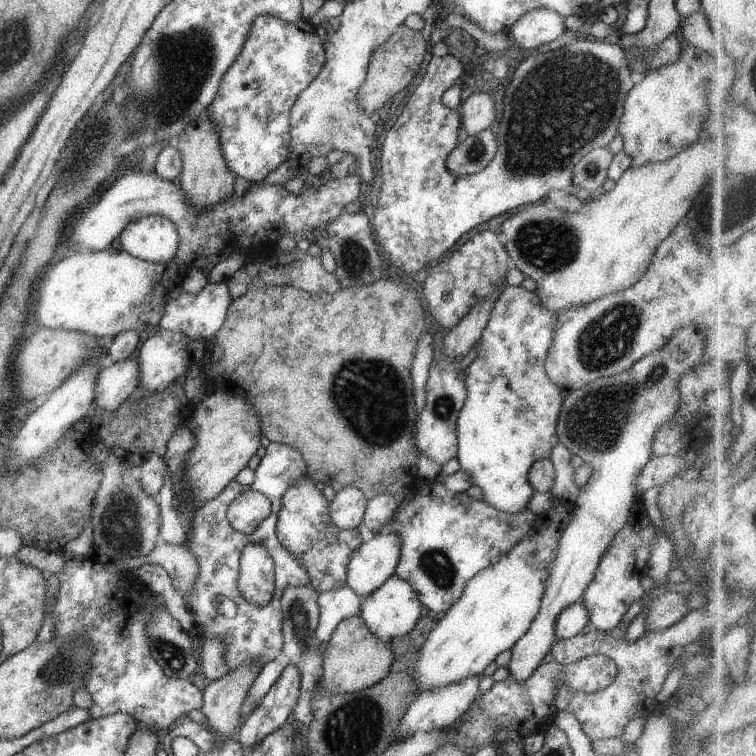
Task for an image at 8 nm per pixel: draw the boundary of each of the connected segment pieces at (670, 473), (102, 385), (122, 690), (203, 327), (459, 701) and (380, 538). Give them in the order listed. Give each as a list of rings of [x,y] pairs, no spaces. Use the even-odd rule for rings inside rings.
[[[652,456],[637,476],[635,482],[637,490],[643,494],[653,486],[664,485],[674,476],[678,476],[679,472],[682,471],[682,466],[686,465],[684,456]]]
[[[137,359],[116,361],[113,366],[102,368],[96,377],[93,407],[117,411],[138,388],[139,374]]]
[[[64,550],[64,552],[60,552],[63,554],[64,567],[60,572],[56,574],[47,574],[46,580],[48,580],[48,576],[56,575],[58,580],[60,581],[60,587],[58,590],[58,594],[52,599],[47,599],[45,602],[45,611],[50,614],[54,614],[54,618],[56,618],[56,623],[54,624],[54,637],[62,637],[68,640],[76,641],[77,637],[83,639],[91,648],[93,655],[89,660],[89,671],[83,676],[83,686],[86,687],[86,690],[90,693],[92,697],[92,707],[89,709],[91,712],[91,718],[101,719],[102,717],[113,715],[114,713],[124,713],[135,718],[136,722],[140,726],[144,726],[155,732],[156,730],[164,730],[164,728],[170,726],[172,722],[177,722],[180,717],[186,715],[193,708],[199,709],[203,704],[203,694],[202,691],[198,688],[197,684],[192,683],[192,679],[182,680],[182,679],[173,679],[167,677],[164,674],[160,665],[154,660],[154,657],[150,654],[149,640],[148,635],[146,634],[146,625],[152,620],[153,617],[153,606],[152,605],[144,605],[143,602],[140,601],[142,599],[151,599],[154,601],[157,596],[158,598],[162,598],[162,596],[157,595],[149,590],[149,588],[137,581],[134,581],[132,578],[132,574],[128,570],[123,570],[117,566],[116,562],[106,561],[104,559],[99,559],[94,555],[84,556],[77,555],[72,551]]]
[[[225,282],[206,283],[198,295],[185,294],[183,290],[171,301],[166,303],[159,326],[178,334],[183,334],[192,340],[203,341],[214,336],[224,324],[228,309],[233,298]]]
[[[471,676],[457,683],[444,685],[443,687],[420,693],[416,697],[416,700],[408,707],[408,710],[399,722],[398,734],[400,736],[398,736],[398,740],[396,741],[418,731],[429,731],[435,728],[449,729],[454,725],[460,724],[463,719],[463,714],[476,699],[476,692],[478,692],[480,680],[481,676]]]
[[[394,533],[378,534],[369,542],[363,542],[353,553],[350,562],[347,564],[347,577],[345,584],[354,592],[362,596],[370,596],[378,590],[388,578],[395,574],[400,558],[401,537]]]

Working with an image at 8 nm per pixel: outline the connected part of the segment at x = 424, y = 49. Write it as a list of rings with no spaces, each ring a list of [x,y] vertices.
[[[402,23],[386,42],[372,51],[366,78],[357,92],[358,104],[366,114],[376,117],[376,110],[408,87],[418,72],[424,69],[431,45],[426,42],[425,33],[413,31]]]

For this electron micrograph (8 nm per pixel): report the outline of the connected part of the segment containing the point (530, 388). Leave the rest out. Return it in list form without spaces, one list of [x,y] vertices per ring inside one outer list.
[[[506,284],[504,290],[500,292],[498,298],[494,301],[490,318],[488,319],[486,328],[480,337],[478,353],[476,358],[472,360],[472,363],[465,370],[465,385],[467,390],[466,400],[463,407],[459,410],[456,434],[457,434],[457,456],[458,462],[461,464],[461,469],[465,470],[472,479],[473,486],[481,488],[483,492],[483,498],[488,504],[491,504],[494,508],[498,508],[499,511],[507,513],[517,513],[525,511],[528,501],[532,498],[535,490],[528,482],[527,474],[530,467],[537,461],[543,458],[548,458],[551,455],[552,449],[558,444],[559,438],[557,435],[557,422],[560,416],[561,406],[563,405],[564,393],[561,392],[561,388],[550,380],[550,377],[545,371],[546,357],[548,356],[549,348],[553,343],[555,335],[556,324],[559,320],[558,314],[551,311],[549,308],[543,306],[540,302],[539,296],[535,291],[528,291],[521,285],[519,287],[510,286]]]

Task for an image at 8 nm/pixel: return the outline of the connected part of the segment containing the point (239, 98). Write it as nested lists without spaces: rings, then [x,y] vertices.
[[[274,15],[257,16],[252,23],[243,49],[230,68],[222,75],[214,100],[206,115],[215,124],[221,149],[228,168],[248,182],[262,181],[272,170],[290,158],[290,113],[298,94],[310,86],[324,66],[325,48],[316,27],[310,22],[286,22]]]

